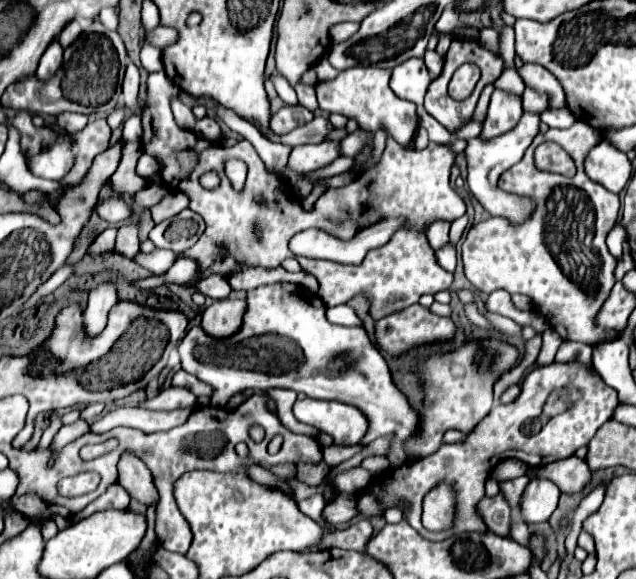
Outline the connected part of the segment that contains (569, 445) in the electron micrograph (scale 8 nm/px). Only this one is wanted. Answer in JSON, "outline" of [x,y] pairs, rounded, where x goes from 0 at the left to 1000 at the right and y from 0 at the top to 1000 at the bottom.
{"outline":[[[896,625],[849,632],[836,639],[824,660],[821,677],[802,698],[783,698],[774,712],[745,739],[742,750],[726,767],[695,767],[682,784],[635,801],[623,812],[613,812],[613,843],[601,843],[601,829],[585,829],[575,850],[563,860],[563,881],[569,891],[591,891],[607,877],[616,877],[623,864],[642,864],[642,902],[654,912],[670,933],[692,936],[708,926],[708,919],[673,919],[660,905],[664,860],[698,826],[720,832],[720,895],[711,922],[726,919],[767,919],[764,902],[752,888],[752,867],[761,857],[761,836],[774,808],[796,791],[811,791],[830,805],[858,805],[871,794],[884,794],[903,784],[906,774],[921,770],[937,743],[962,722],[965,705],[972,701],[969,674],[953,667],[943,649],[931,646],[918,632]]]}

